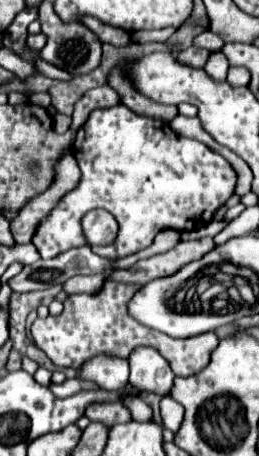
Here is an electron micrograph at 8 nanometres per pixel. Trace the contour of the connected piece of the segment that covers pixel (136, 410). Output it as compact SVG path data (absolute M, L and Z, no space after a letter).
M129 396L129 400L125 400L125 406L129 408L133 420L143 422L143 420L151 420L151 418L153 418L151 408L149 408L149 406L139 398L139 396Z

